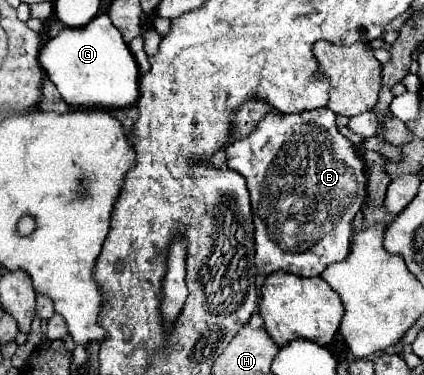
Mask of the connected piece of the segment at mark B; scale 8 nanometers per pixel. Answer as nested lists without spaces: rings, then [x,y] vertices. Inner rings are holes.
[[[327,107],[299,115],[267,113],[247,137],[233,141],[225,149],[227,165],[247,179],[251,193],[255,267],[261,275],[281,269],[301,277],[319,277],[327,265],[345,261],[351,251],[351,223],[367,199],[367,169],[353,143],[339,133],[335,117],[337,115]]]

